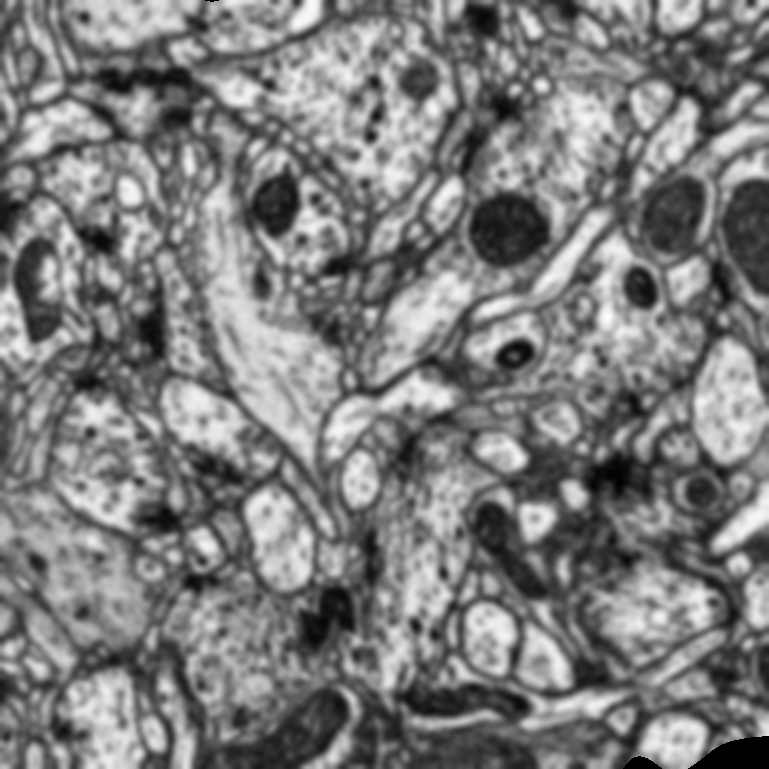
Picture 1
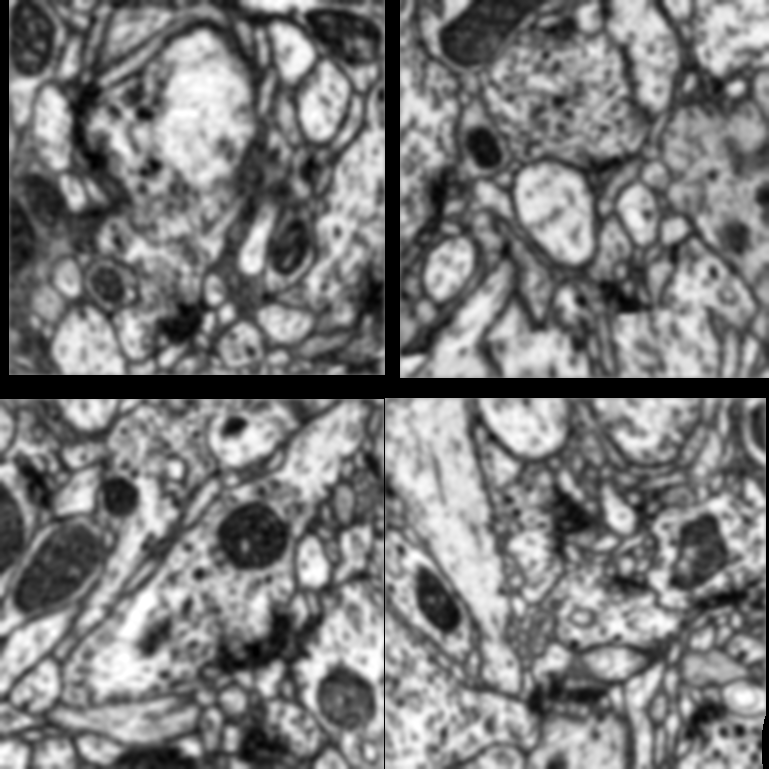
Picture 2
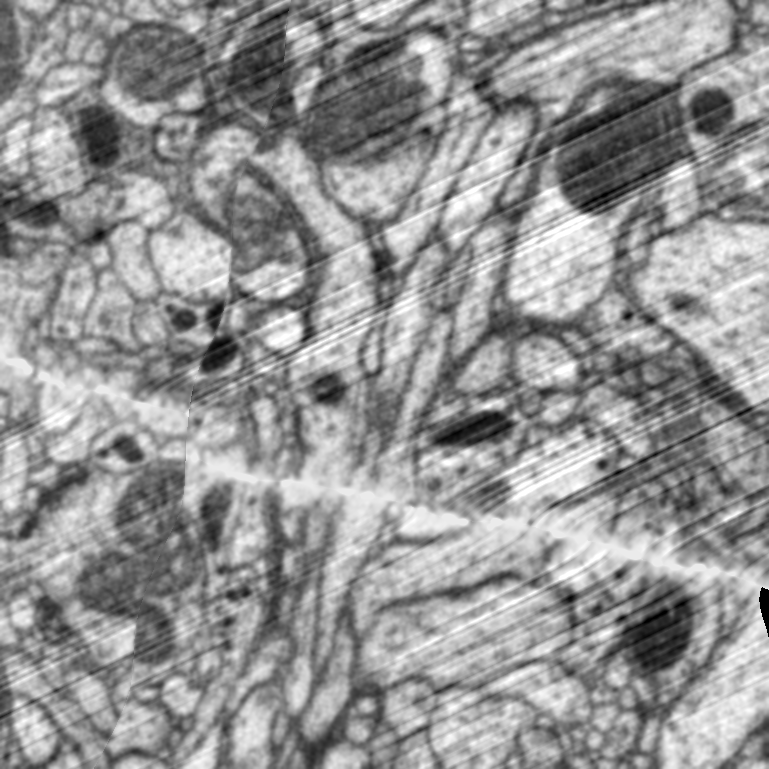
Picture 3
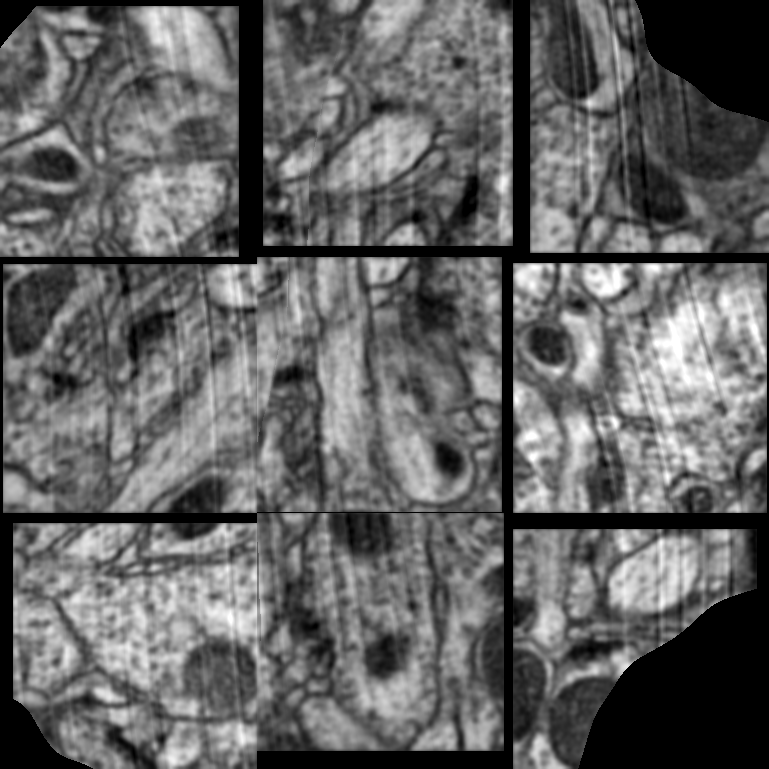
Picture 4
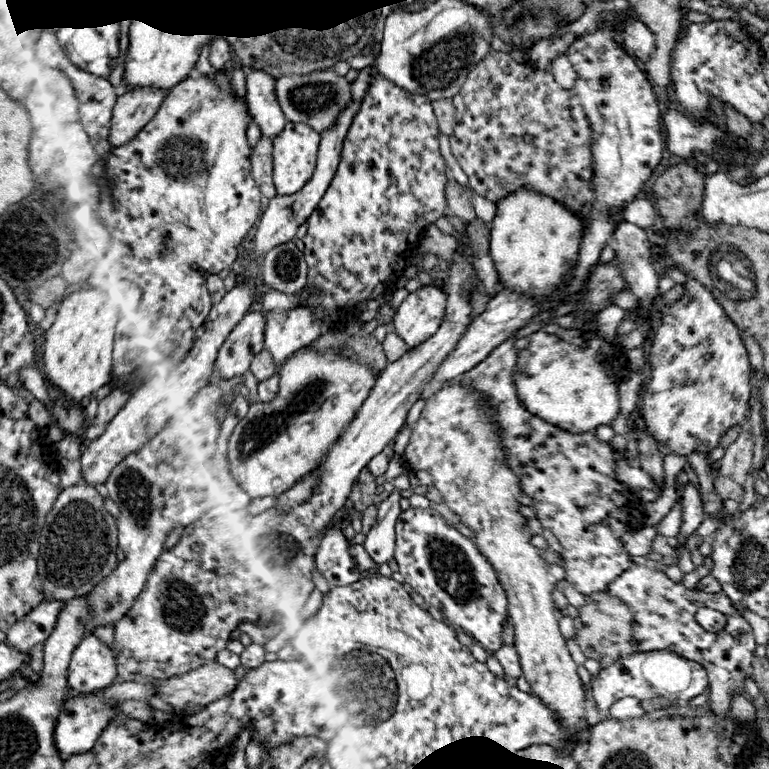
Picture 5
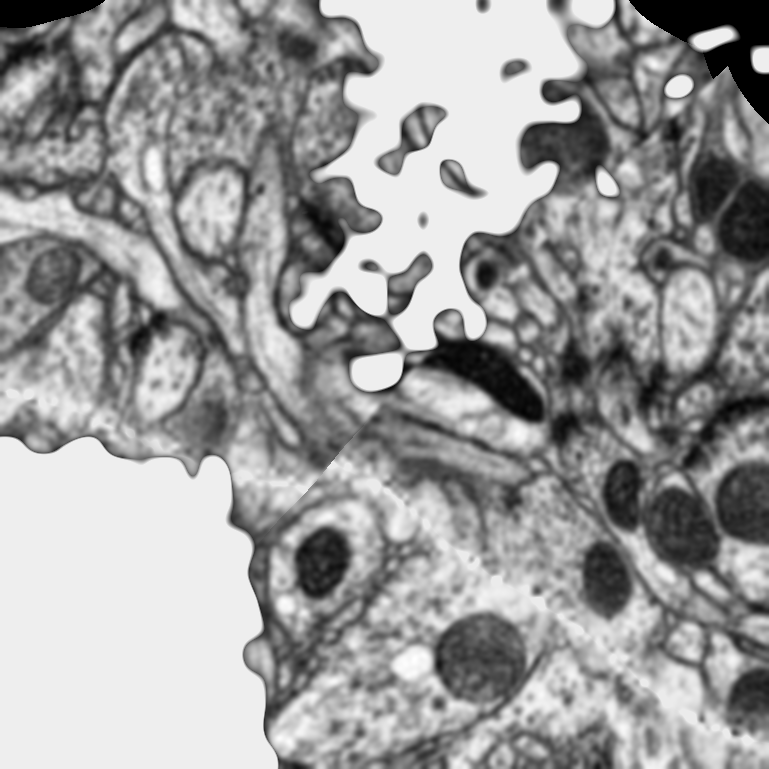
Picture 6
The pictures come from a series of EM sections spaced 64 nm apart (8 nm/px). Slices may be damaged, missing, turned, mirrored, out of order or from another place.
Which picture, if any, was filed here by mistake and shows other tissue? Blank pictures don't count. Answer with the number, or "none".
3

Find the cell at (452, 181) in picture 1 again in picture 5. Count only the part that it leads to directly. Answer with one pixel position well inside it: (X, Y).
(334, 562)

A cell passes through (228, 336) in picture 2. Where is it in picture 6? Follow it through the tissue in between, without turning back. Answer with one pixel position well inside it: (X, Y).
(532, 297)

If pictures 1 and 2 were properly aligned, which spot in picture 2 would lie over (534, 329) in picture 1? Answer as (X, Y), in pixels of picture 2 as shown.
(219, 448)

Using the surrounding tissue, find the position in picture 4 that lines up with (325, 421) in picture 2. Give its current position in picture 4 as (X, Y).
(361, 376)

